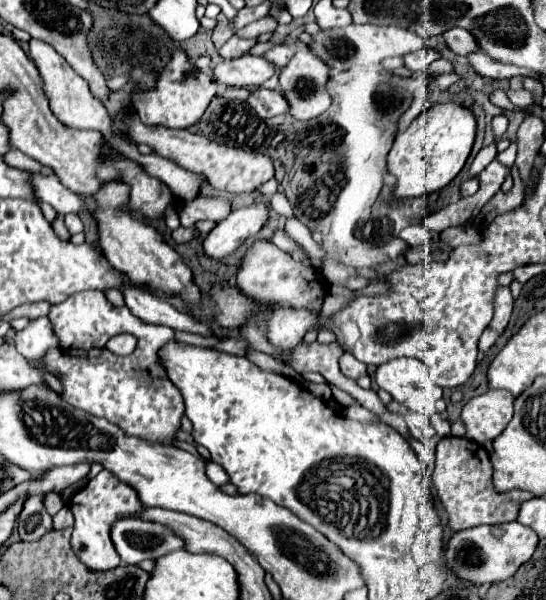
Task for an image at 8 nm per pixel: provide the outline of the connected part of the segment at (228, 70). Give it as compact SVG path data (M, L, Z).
M241 56L233 60L225 60L215 66L213 80L225 86L261 86L271 76L279 74L281 68L277 68L273 62L269 62L263 56Z

